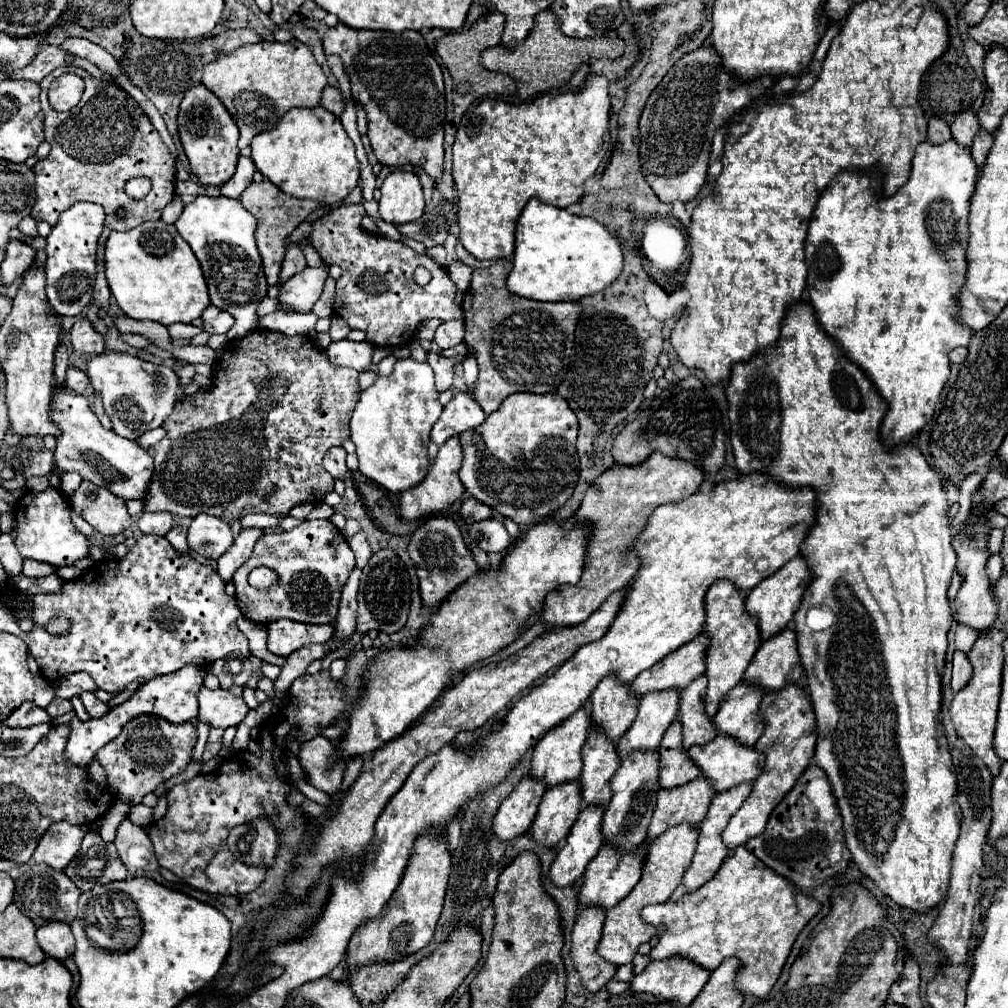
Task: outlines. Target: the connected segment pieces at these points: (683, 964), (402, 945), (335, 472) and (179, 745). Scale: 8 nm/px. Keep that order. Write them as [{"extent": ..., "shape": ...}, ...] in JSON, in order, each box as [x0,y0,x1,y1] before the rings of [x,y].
[{"extent":[631,957,711,1007],"shape":[[[669,957],[651,961],[643,973],[633,977],[631,989],[637,993],[651,993],[655,997],[661,995],[661,999],[687,1007],[709,981],[709,975],[711,971],[685,957]]]},{"extent":[347,831,451,971],"shape":[[[425,831],[421,837],[417,837],[401,883],[387,901],[387,905],[381,909],[377,917],[365,921],[353,933],[347,947],[347,969],[353,971],[361,965],[371,965],[375,961],[397,961],[429,945],[443,909],[449,873],[451,853],[447,839],[439,835],[433,837],[431,831]]]},{"extent":[323,447,348,480],"shape":[[[331,447],[327,453],[325,453],[325,459],[323,459],[323,465],[325,469],[335,477],[335,479],[343,480],[348,468],[346,465],[347,453],[343,447]]]},{"extent":[97,717,197,805],"shape":[[[137,717],[137,721],[129,721],[129,725],[125,725],[117,739],[97,751],[97,759],[107,773],[107,781],[115,797],[129,799],[137,805],[159,783],[185,771],[195,743],[197,727],[191,721],[173,725],[161,717]]]}]

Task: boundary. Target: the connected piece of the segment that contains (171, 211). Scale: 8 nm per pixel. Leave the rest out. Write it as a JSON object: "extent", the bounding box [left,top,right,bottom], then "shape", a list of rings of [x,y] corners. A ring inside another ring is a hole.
{"extent":[161,195,185,223],"shape":[[[175,195],[175,197],[173,197],[173,201],[163,209],[161,219],[163,219],[165,223],[175,223],[175,221],[179,219],[179,215],[181,215],[183,207],[185,207],[185,203],[181,201],[181,197],[179,197],[179,195]]]}

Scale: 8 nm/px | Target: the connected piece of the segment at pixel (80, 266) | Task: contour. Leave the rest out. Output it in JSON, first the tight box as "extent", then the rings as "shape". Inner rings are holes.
{"extent":[45,203,105,315],"shape":[[[75,203],[65,213],[61,213],[59,223],[47,237],[45,253],[45,275],[47,275],[47,299],[57,315],[79,315],[89,303],[95,281],[95,251],[97,239],[101,235],[105,221],[105,211],[97,203]]]}

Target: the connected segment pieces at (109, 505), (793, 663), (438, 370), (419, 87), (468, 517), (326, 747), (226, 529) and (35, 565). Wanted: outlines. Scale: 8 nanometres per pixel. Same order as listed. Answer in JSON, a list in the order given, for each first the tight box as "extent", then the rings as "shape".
[{"extent":[71,481,131,535],"shape":[[[83,481],[71,497],[75,513],[79,513],[95,531],[103,535],[119,535],[131,527],[125,501],[121,497]]]},{"extent":[743,629,803,693],"shape":[[[783,629],[783,633],[761,643],[743,679],[769,693],[785,683],[797,683],[801,675],[803,665],[797,651],[797,635],[793,629]]]},{"extent":[427,351,465,391],"shape":[[[429,351],[427,353],[427,363],[433,367],[435,371],[435,387],[437,391],[447,391],[453,383],[453,367],[457,363],[461,363],[465,357],[463,355],[457,355],[457,357],[443,357],[435,351]]]},{"extent":[323,23,445,179],"shape":[[[337,23],[323,37],[323,49],[327,55],[339,55],[345,63],[347,75],[351,79],[351,93],[361,101],[367,119],[373,153],[379,163],[401,167],[407,163],[423,167],[433,179],[439,179],[443,173],[443,121],[445,121],[445,93],[443,93],[443,75],[441,67],[433,59],[423,35],[419,31],[369,31],[369,29],[351,29],[345,23]]]},{"extent":[459,497,491,523],"shape":[[[465,497],[459,513],[463,515],[463,519],[467,523],[477,523],[477,521],[483,521],[483,519],[491,517],[491,509],[487,505],[479,503],[475,497]]]},{"extent":[297,735,345,795],"shape":[[[315,735],[309,741],[301,743],[297,755],[303,771],[309,777],[309,783],[329,795],[333,795],[339,789],[345,771],[345,763],[335,763],[331,769],[327,769],[327,765],[331,765],[333,755],[335,755],[335,745],[323,735]]]},{"extent":[187,515,233,559],"shape":[[[197,515],[189,527],[187,535],[191,551],[207,557],[219,559],[233,543],[233,533],[229,523],[213,515]]]},{"extent":[23,559,55,577],"shape":[[[25,559],[25,563],[23,563],[23,575],[43,577],[43,575],[49,575],[49,573],[55,573],[53,565],[39,563],[39,561],[33,561],[33,559]]]}]

